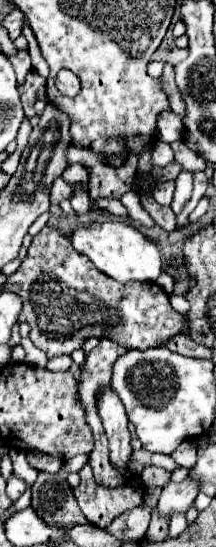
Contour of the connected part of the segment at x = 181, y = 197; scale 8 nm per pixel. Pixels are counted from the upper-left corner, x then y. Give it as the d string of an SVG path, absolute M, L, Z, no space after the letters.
M187 173L179 174L175 179L175 191L173 196L173 203L170 207L175 212L179 214L185 206L185 202L191 198L193 190L193 177L189 177Z

